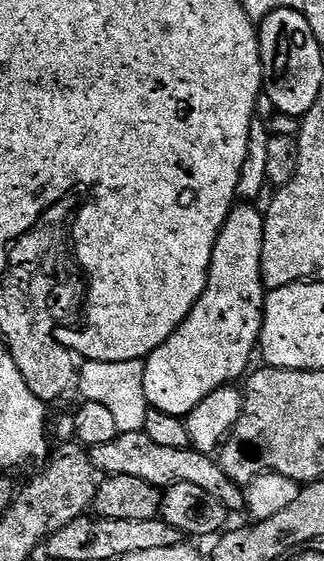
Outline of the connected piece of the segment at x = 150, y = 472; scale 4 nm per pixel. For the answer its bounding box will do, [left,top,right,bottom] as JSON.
[91,430,244,512]

